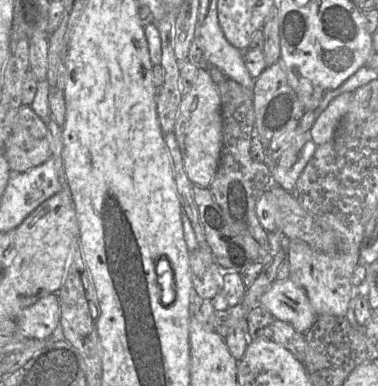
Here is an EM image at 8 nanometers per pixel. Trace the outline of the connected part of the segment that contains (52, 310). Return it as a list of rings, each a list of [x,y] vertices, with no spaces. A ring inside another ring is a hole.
[[[56,294],[46,295],[23,309],[16,317],[21,332],[29,340],[48,340],[57,334],[60,325],[59,300]]]

